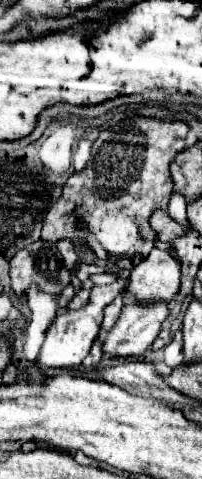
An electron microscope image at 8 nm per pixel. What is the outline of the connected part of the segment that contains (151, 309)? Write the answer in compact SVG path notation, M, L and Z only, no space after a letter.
M128 302L114 328L108 332L104 352L110 356L142 356L156 340L164 320L168 318L168 302Z

